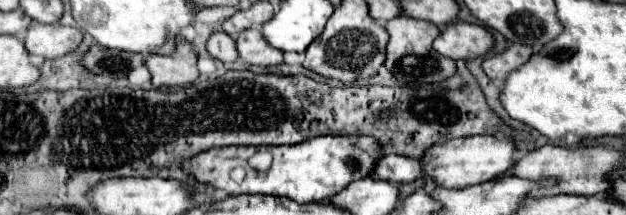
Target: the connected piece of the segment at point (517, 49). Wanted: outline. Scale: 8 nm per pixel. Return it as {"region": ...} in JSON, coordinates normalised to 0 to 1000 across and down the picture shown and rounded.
{"region":[[[815,205],[808,223],[808,242],[802,251],[789,251],[789,260],[780,260],[770,298],[773,335],[780,344],[780,363],[796,400],[802,409],[805,400],[805,372],[812,363],[815,335],[827,326],[837,288],[843,288],[843,270],[850,260],[850,223],[847,214],[834,214],[834,205]]]}

